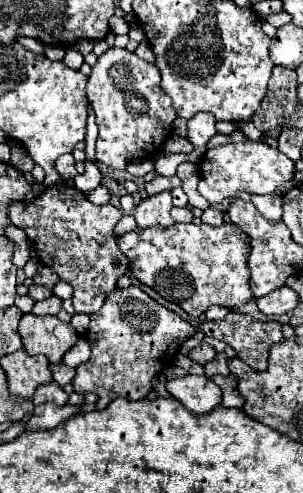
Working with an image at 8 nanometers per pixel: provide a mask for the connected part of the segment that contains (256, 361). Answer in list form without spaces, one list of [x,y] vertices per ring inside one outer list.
[[[230,310],[222,320],[204,320],[200,324],[200,330],[204,332],[204,336],[216,338],[226,342],[228,346],[234,348],[236,356],[240,360],[244,360],[250,368],[254,370],[264,370],[268,368],[268,354],[270,354],[270,346],[276,344],[282,338],[282,324],[278,320],[268,320],[268,322],[260,322],[256,318],[252,318],[250,314],[242,314],[242,312],[234,312]]]

